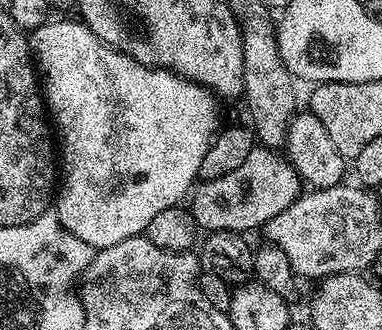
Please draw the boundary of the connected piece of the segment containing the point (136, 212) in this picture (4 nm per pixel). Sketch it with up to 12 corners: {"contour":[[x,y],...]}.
{"contour":[[79,19],[31,30],[66,231],[181,204],[222,125]]}

